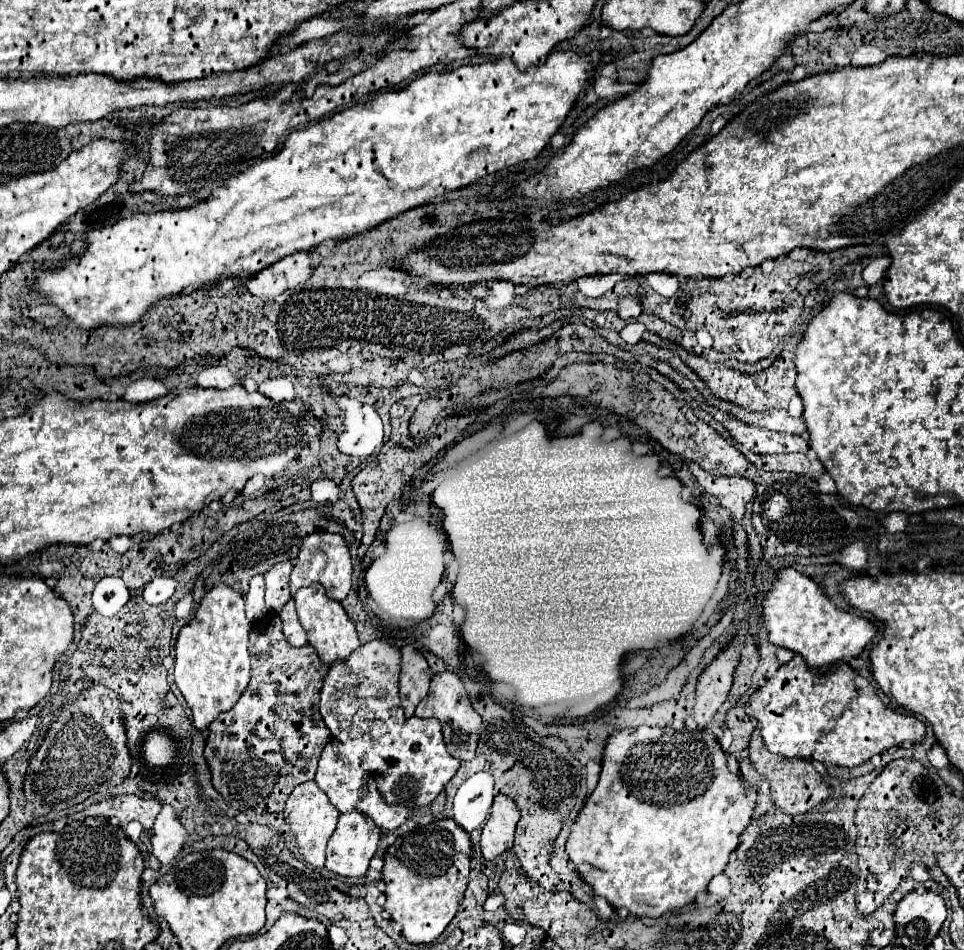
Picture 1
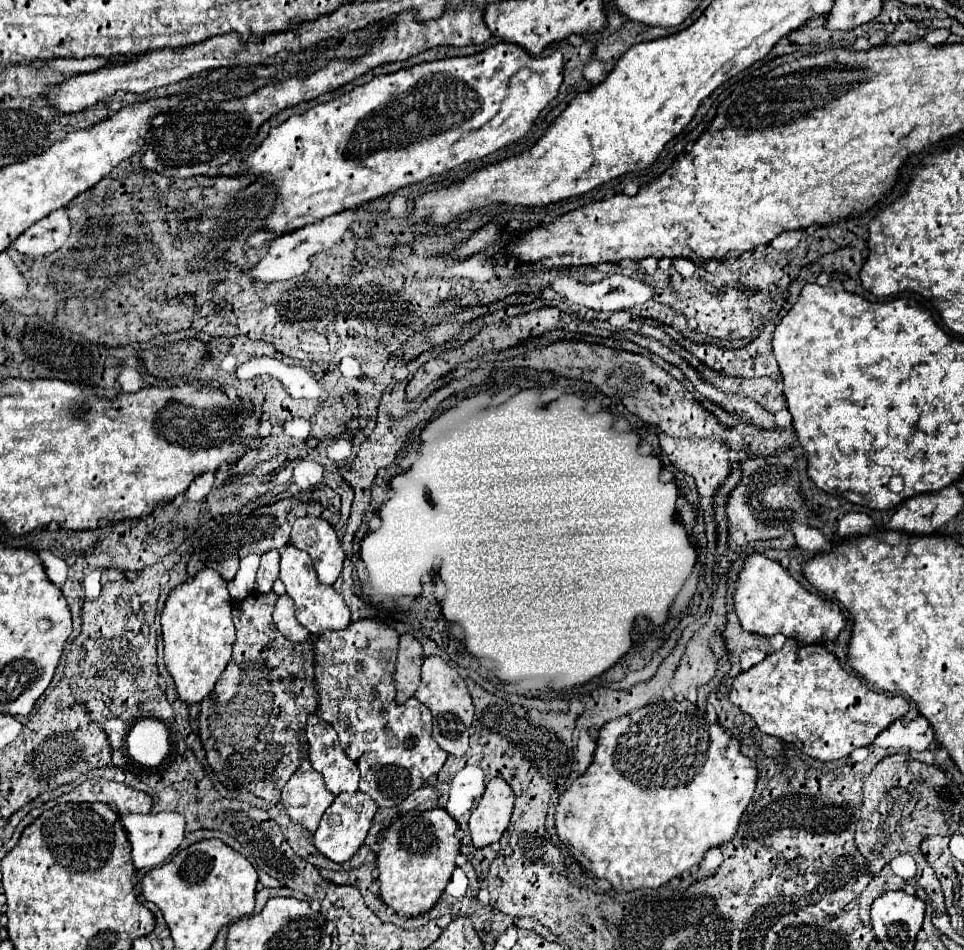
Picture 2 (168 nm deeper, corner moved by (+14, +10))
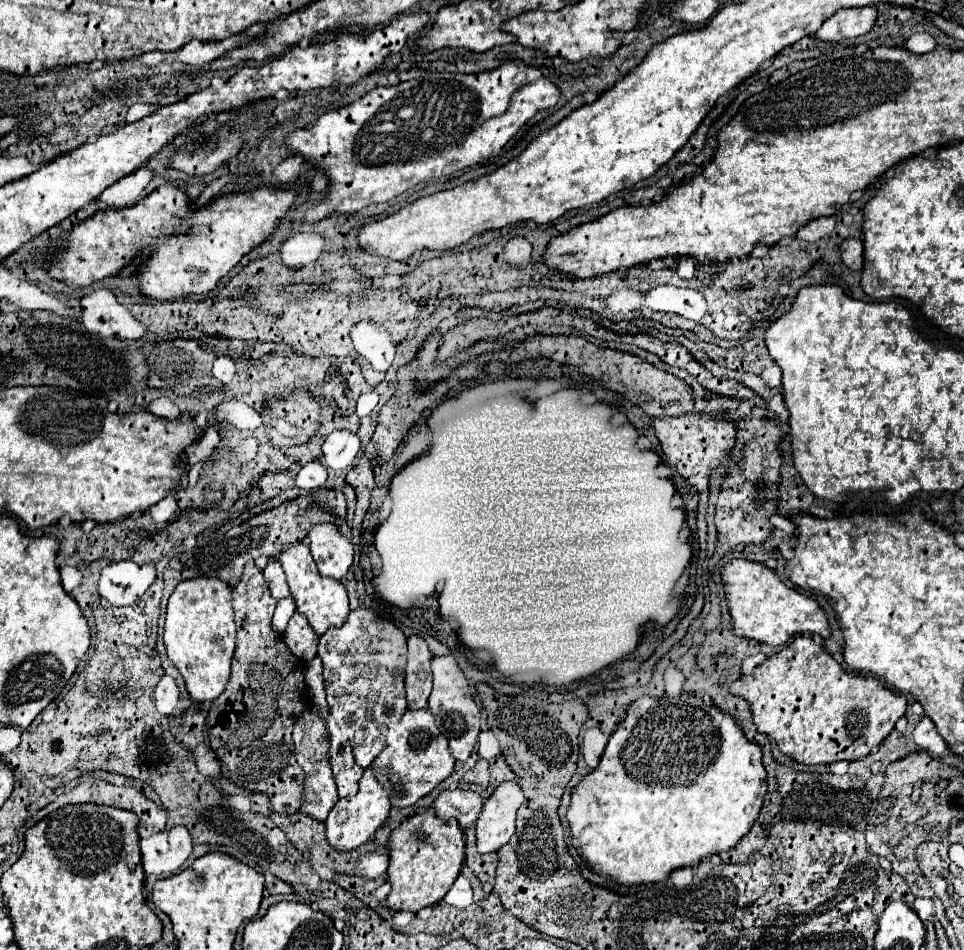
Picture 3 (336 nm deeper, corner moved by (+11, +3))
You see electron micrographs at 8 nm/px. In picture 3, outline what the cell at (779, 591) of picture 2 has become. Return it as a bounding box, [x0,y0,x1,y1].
[721,560,829,646]

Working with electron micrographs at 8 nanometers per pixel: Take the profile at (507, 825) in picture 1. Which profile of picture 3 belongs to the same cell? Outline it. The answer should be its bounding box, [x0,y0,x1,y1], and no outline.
[477,782,525,854]

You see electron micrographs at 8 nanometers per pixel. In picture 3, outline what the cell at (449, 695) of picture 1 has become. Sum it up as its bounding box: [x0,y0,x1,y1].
[429,654,481,760]

